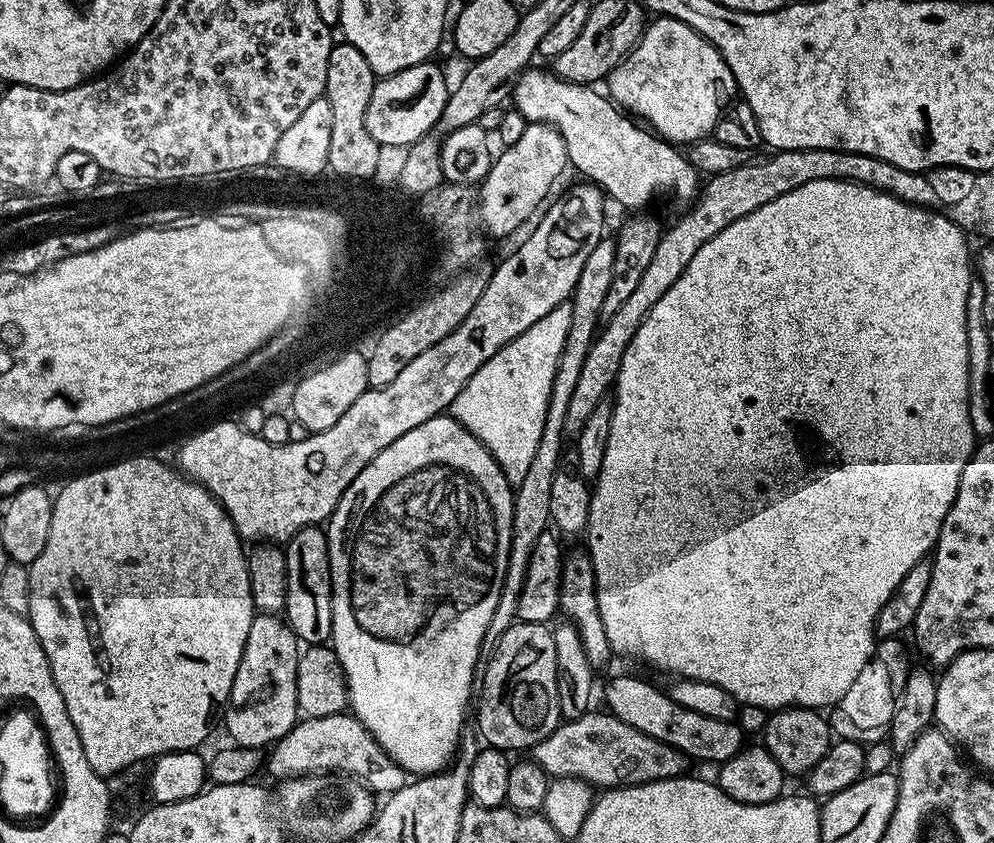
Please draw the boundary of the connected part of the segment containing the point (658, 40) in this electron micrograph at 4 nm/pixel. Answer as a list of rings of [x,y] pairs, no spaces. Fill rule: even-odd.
[[[657,15],[653,20],[656,21],[653,24],[651,21],[645,27],[636,47],[607,76],[607,95],[625,113],[639,118],[655,135],[661,136],[670,144],[687,146],[698,140],[707,140],[715,133],[717,122],[737,95],[734,74],[730,66],[726,66],[720,51],[705,36],[686,26],[686,22],[662,15]]]

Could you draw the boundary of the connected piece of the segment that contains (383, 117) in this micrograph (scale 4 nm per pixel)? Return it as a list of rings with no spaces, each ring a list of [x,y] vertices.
[[[436,62],[410,66],[392,76],[377,79],[370,106],[366,106],[366,130],[385,149],[411,146],[431,133],[441,114],[449,107],[450,82]]]

